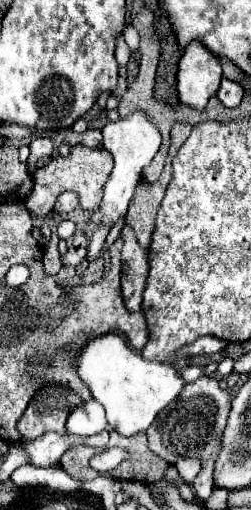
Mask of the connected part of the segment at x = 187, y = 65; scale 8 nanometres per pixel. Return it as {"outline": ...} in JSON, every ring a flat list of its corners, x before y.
{"outline":[[199,41,189,43,177,65,179,101,193,109,205,109,209,97,217,93,221,77,219,59]]}

